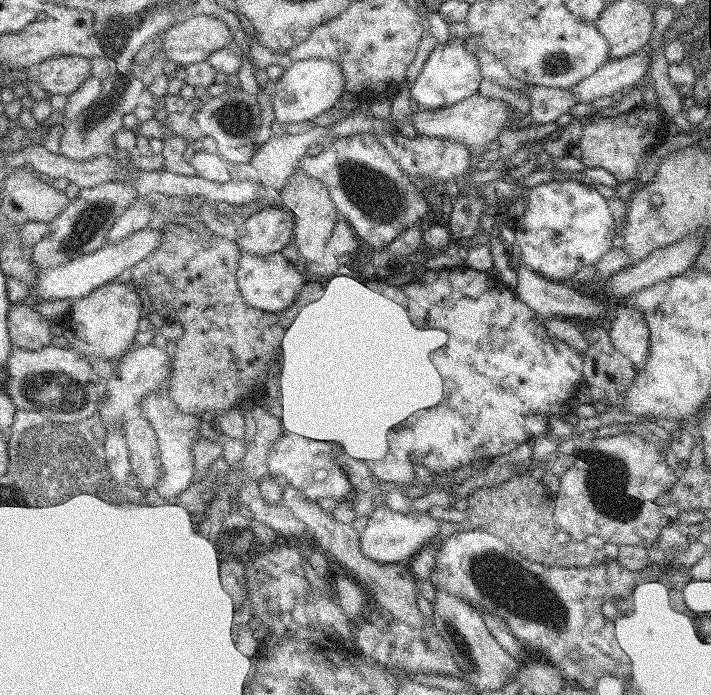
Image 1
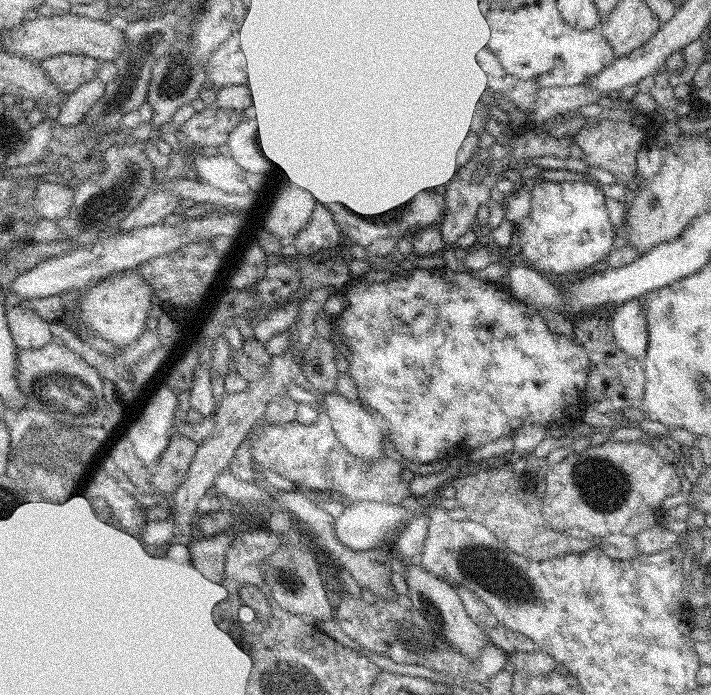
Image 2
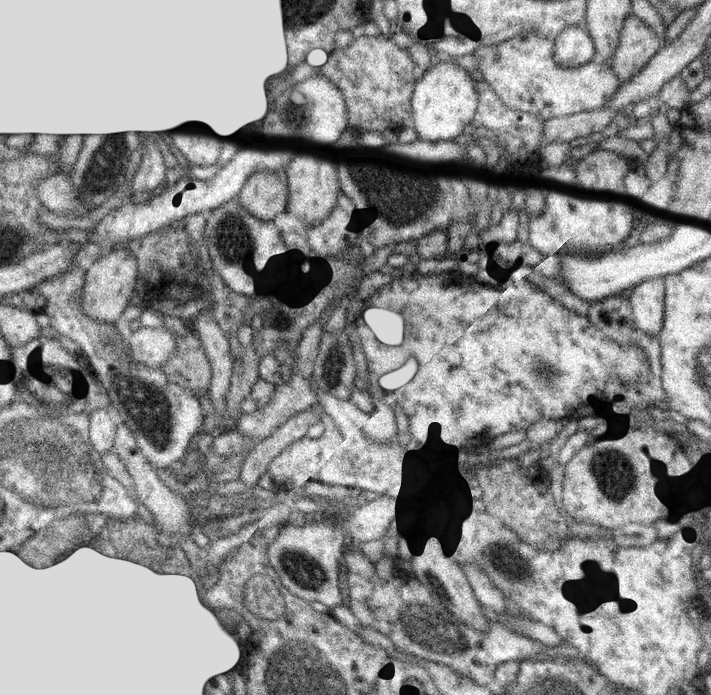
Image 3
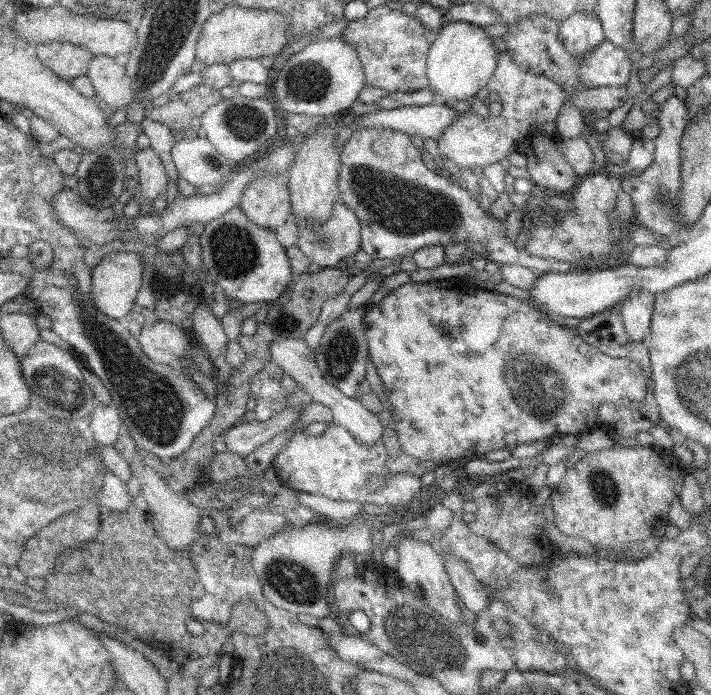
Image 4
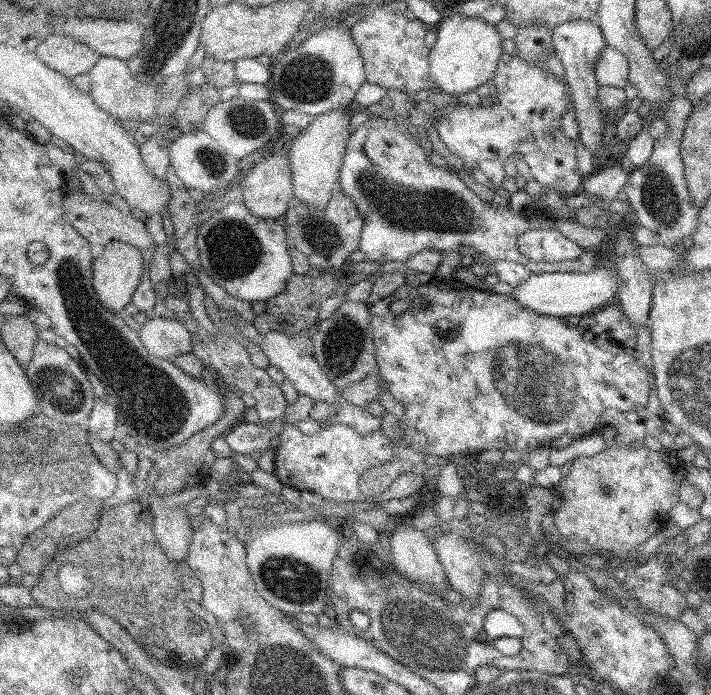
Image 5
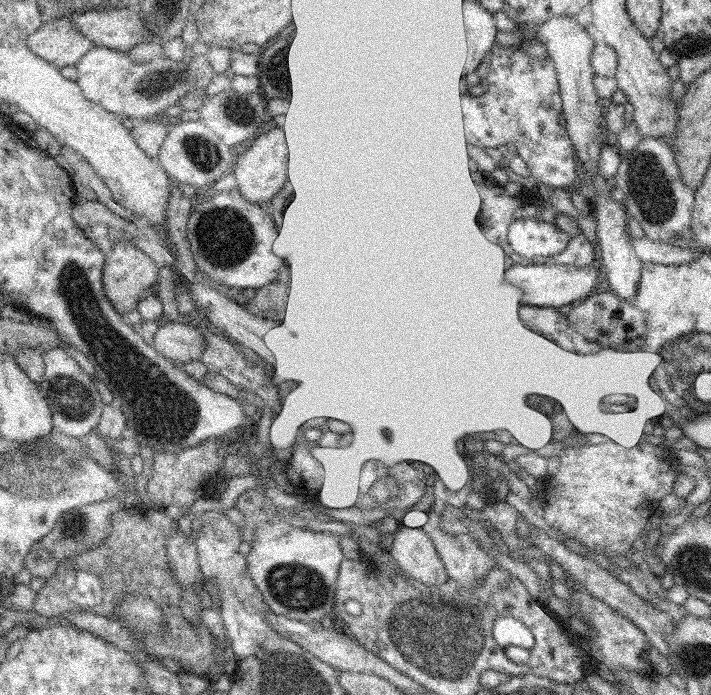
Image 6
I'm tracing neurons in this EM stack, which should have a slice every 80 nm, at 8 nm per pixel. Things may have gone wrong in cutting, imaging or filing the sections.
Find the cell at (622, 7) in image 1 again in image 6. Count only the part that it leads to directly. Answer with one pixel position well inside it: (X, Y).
(643, 6)

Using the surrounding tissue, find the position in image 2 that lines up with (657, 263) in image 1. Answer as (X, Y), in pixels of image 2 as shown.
(658, 265)

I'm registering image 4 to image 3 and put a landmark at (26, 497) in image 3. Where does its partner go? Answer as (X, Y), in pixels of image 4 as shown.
(31, 496)

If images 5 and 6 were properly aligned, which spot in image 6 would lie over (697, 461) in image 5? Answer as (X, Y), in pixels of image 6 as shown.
(687, 452)

